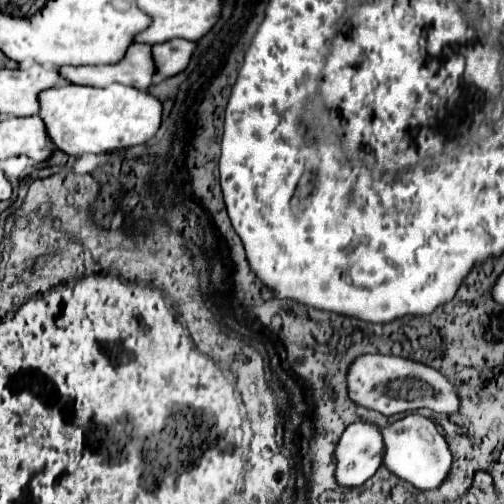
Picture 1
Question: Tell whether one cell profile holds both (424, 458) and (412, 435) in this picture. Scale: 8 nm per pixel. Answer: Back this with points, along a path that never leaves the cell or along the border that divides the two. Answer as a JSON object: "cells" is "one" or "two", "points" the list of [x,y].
{"cells":"one","points":[[412,447]]}

